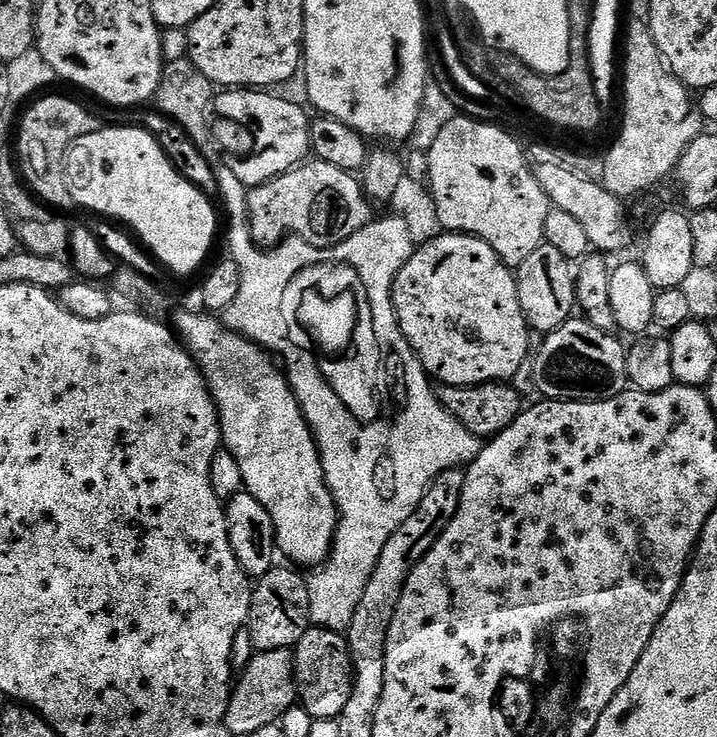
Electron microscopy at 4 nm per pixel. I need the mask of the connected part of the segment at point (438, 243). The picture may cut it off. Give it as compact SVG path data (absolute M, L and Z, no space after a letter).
M448 232L440 235L444 236L436 236L433 240L426 241L421 248L419 245L413 251L412 257L406 262L406 266L402 266L402 270L392 282L392 305L396 311L402 334L407 338L408 345L416 351L420 365L433 381L450 386L472 386L474 384L511 381L512 377L518 373L518 368L523 360L530 356L530 327L524 317L524 310L519 304L519 292L516 289L517 277L514 275L513 269L501 262L498 254L494 254L492 247L479 240L477 236L469 236L463 232Z

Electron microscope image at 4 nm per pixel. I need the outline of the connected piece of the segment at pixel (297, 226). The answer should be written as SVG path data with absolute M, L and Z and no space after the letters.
M312 158L277 180L251 189L248 194L248 225L252 241L267 250L281 240L299 238L319 248L333 248L346 242L374 219L374 205L364 194L361 181L330 162Z

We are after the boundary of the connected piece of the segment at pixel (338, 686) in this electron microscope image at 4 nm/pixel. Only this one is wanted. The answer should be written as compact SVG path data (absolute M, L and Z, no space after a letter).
M309 627L302 641L304 668L296 668L296 687L302 690L302 700L319 719L339 717L342 706L350 702L352 693L352 659L348 657L347 639L328 628Z

